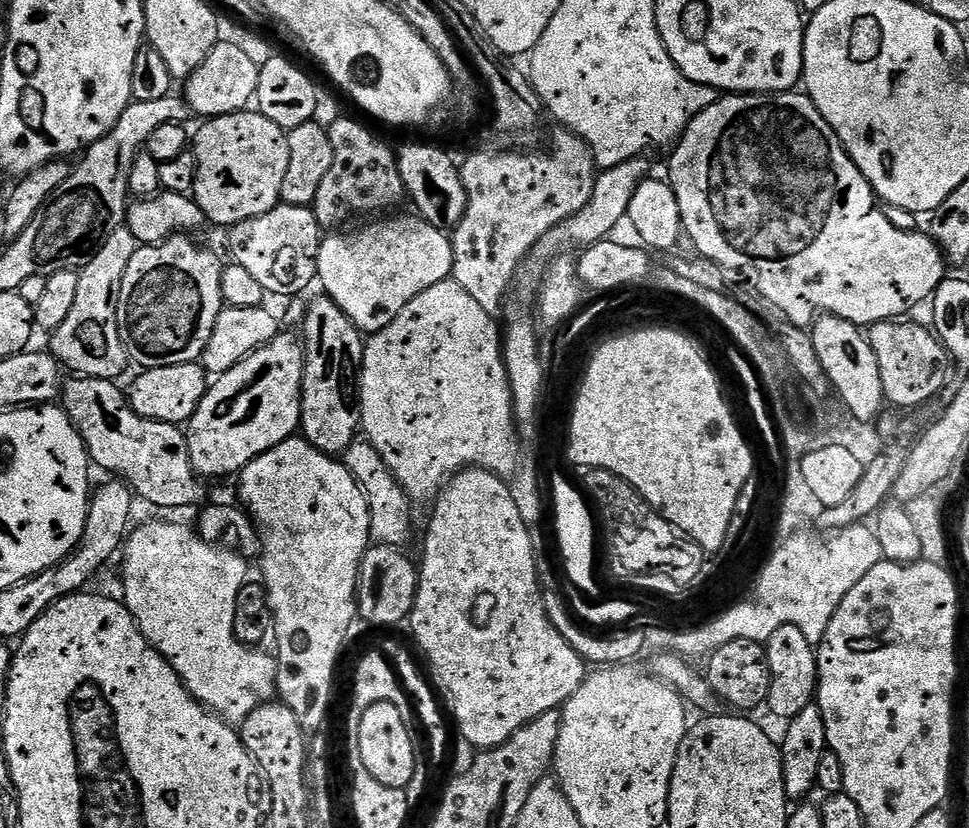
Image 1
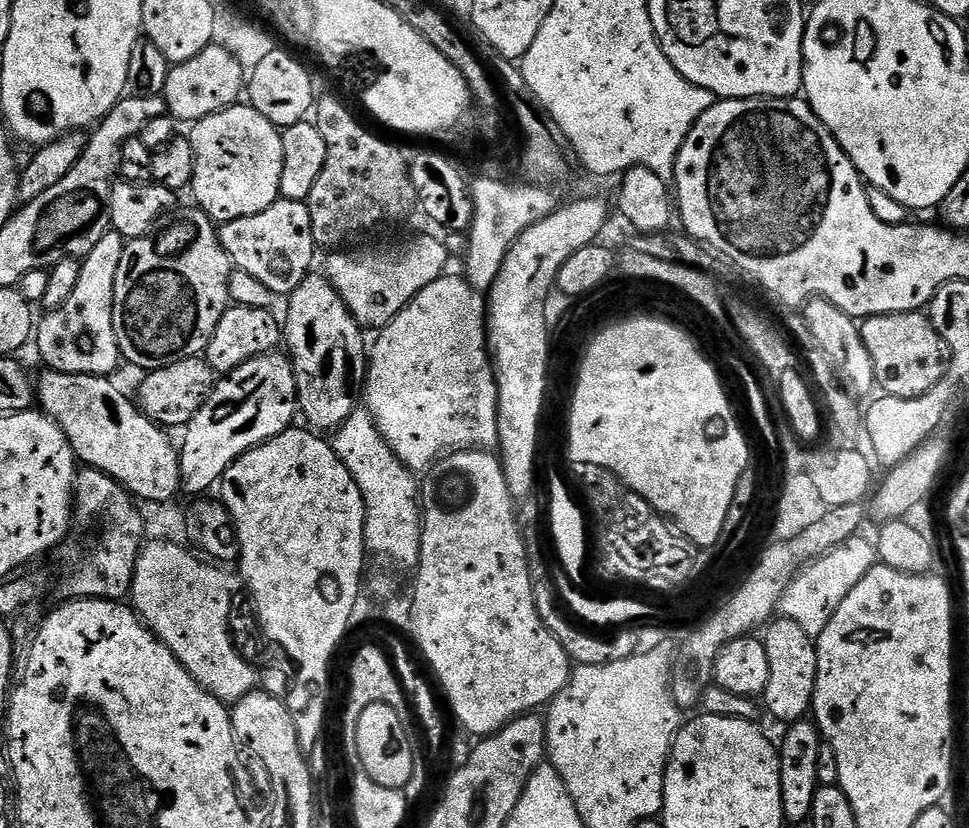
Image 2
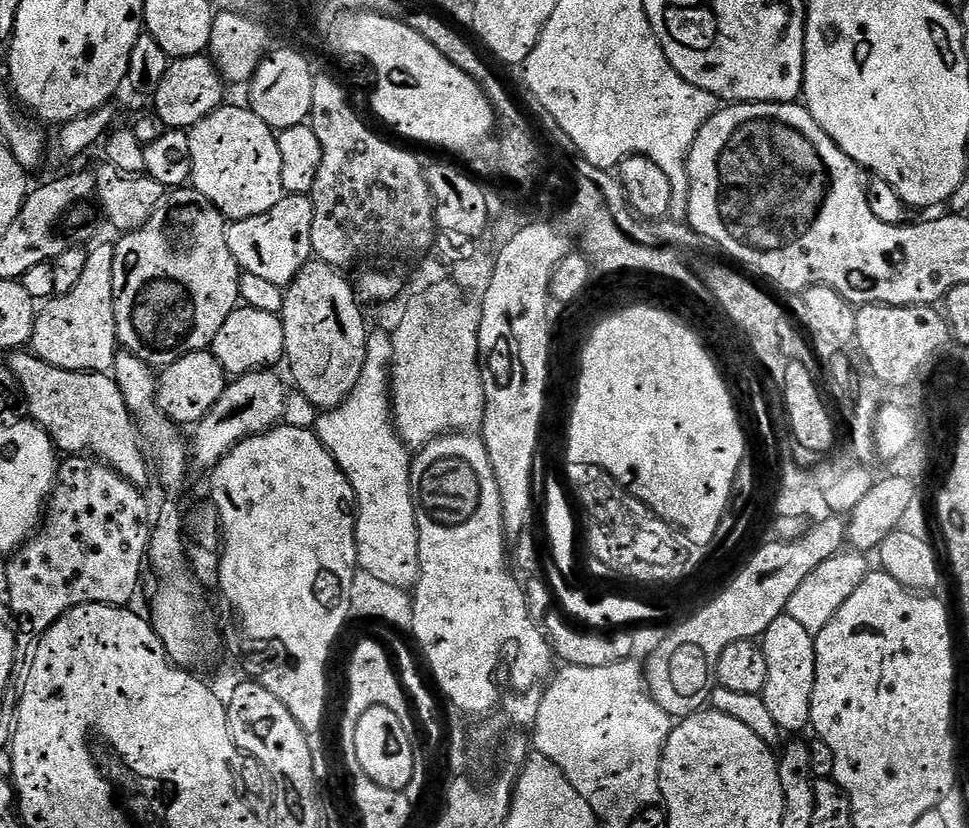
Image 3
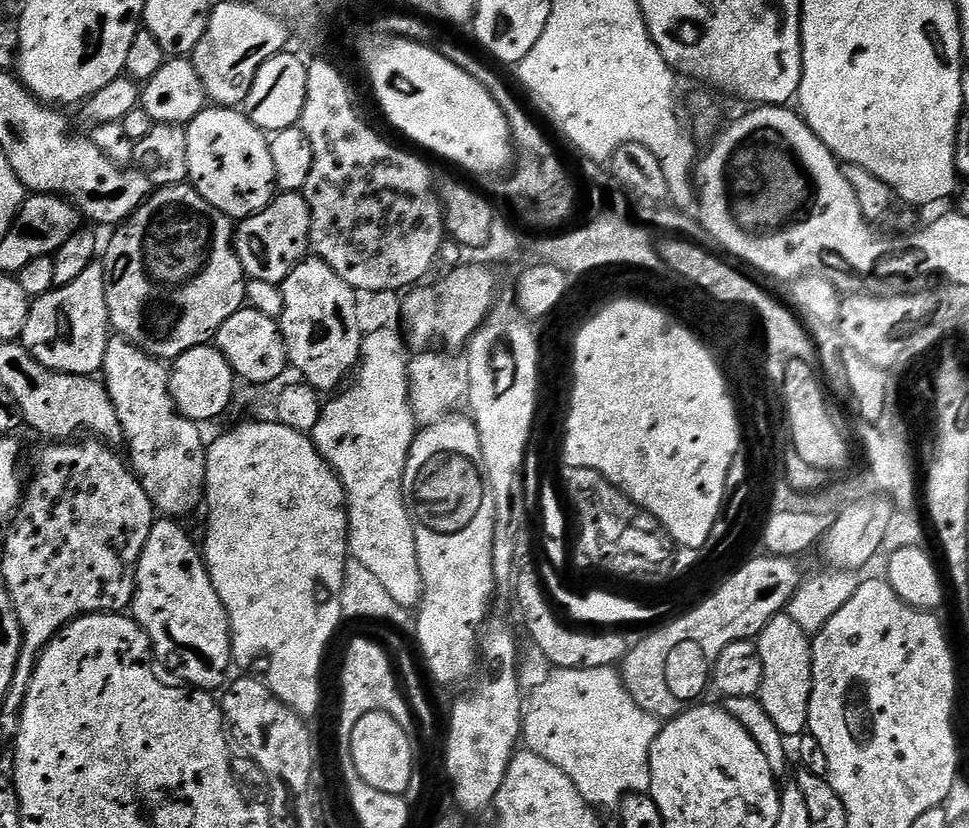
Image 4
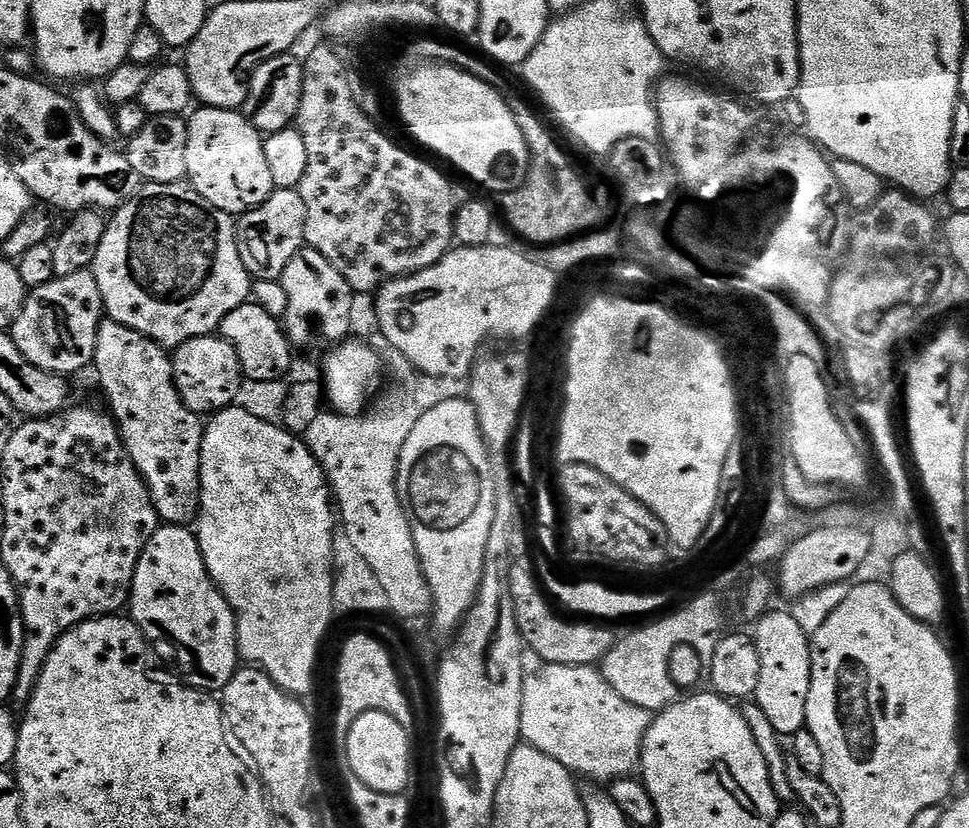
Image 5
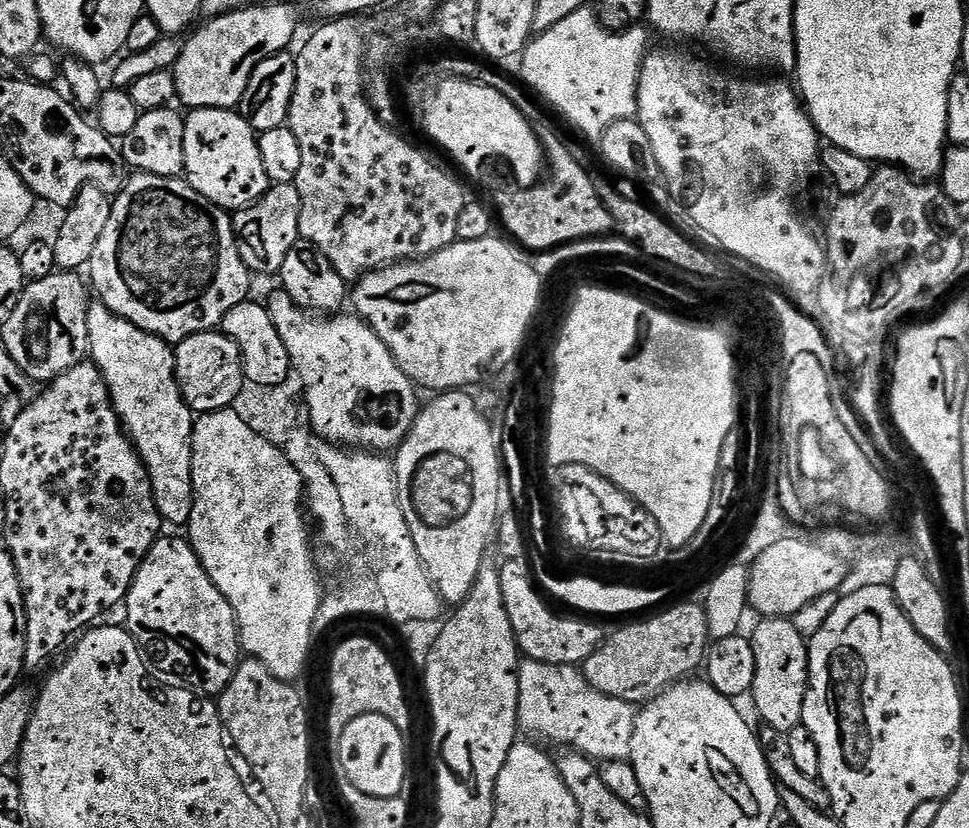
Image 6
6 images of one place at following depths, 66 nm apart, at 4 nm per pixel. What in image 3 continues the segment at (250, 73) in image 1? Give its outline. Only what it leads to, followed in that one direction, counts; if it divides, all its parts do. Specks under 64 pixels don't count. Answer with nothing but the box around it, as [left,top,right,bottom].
[150,55,225,130]

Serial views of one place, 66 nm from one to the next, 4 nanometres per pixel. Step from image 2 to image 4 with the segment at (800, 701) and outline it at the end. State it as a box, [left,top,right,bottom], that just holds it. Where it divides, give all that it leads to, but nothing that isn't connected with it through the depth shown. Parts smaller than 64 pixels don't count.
[758,614,812,738]

